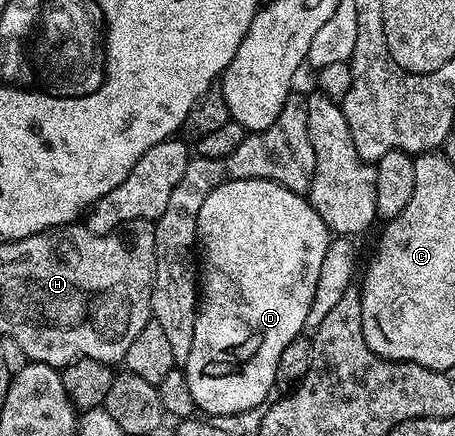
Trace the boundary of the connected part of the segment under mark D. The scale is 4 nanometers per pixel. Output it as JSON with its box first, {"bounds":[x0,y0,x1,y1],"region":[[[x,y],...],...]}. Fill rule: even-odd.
{"bounds":[182,177,330,416],"region":[[[232,177],[227,183],[215,187],[210,197],[202,201],[202,209],[198,209],[196,233],[198,247],[202,252],[202,282],[198,287],[194,345],[190,345],[190,357],[182,365],[182,370],[190,385],[190,394],[194,397],[197,408],[201,412],[205,411],[205,416],[242,414],[243,411],[252,410],[263,403],[268,392],[277,386],[278,357],[282,357],[282,349],[286,349],[290,341],[301,338],[305,330],[306,313],[310,313],[310,301],[314,301],[314,289],[318,285],[318,273],[322,273],[322,257],[326,257],[330,232],[303,194],[286,189],[269,179]]]}

